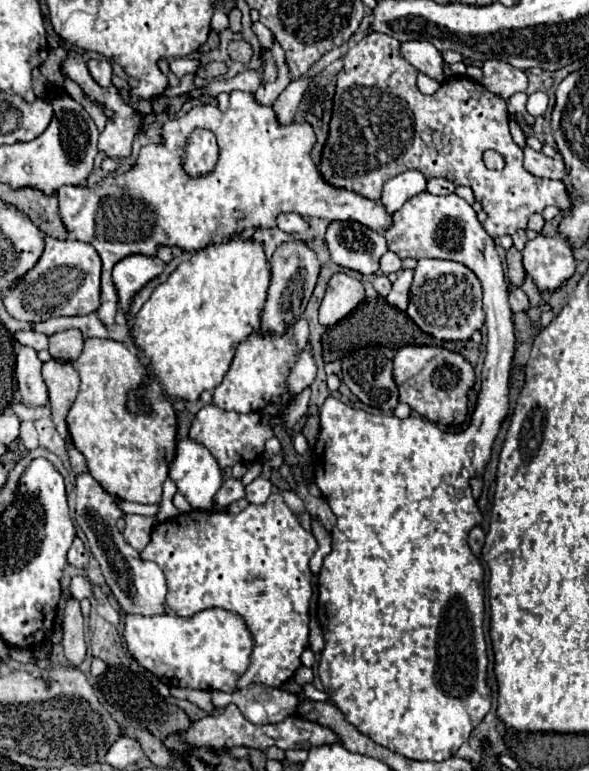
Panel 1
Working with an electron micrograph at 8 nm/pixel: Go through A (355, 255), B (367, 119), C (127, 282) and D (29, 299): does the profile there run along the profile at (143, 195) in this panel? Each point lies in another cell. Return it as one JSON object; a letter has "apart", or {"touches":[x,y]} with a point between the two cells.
{"A":{"touches":[359,222]},"B":{"touches":[343,187]},"C":{"touches":[116,263]},"D":{"touches":[100,261]}}

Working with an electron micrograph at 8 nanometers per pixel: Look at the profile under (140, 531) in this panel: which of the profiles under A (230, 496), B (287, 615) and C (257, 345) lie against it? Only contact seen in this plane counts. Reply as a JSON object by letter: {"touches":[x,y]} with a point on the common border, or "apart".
{"A":"apart","B":{"touches":[150,538]},"C":"apart"}

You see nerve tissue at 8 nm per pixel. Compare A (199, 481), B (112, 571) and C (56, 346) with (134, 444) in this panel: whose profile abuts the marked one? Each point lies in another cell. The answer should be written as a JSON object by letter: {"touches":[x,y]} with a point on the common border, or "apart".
{"A":{"touches":[173,459]},"B":{"touches":[102,485]},"C":{"touches":[80,352]}}

